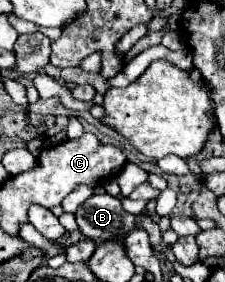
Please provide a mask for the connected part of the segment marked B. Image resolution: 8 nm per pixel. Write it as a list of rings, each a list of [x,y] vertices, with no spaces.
[[[93,194],[75,212],[79,232],[93,240],[111,240],[137,228],[137,218],[123,210],[121,200],[109,194]]]

